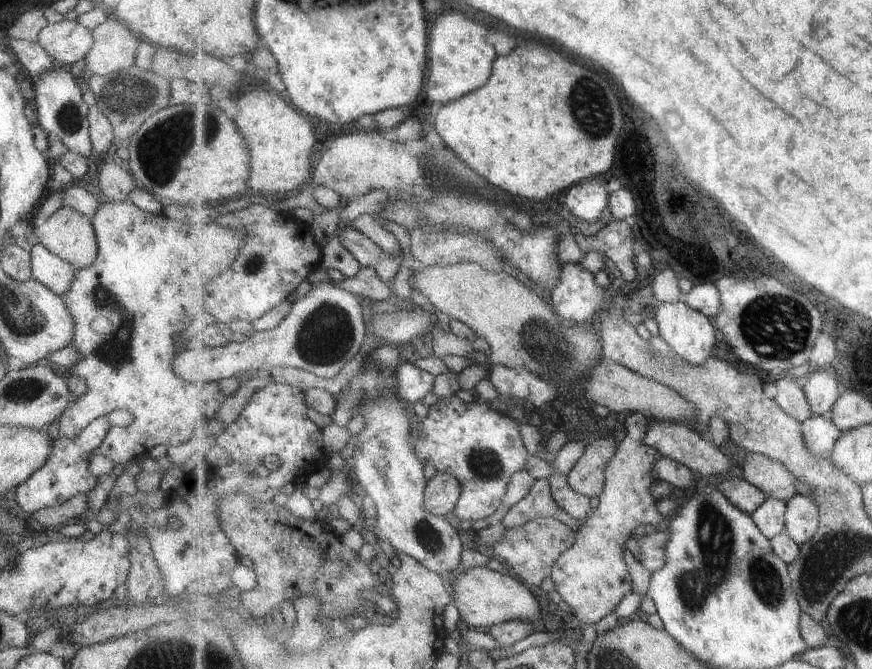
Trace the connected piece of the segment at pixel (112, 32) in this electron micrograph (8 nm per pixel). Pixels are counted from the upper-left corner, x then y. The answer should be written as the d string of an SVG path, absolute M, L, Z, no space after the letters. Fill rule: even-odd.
M107 18L91 30L92 45L83 55L79 66L85 67L93 75L104 75L113 72L123 71L134 64L135 51L138 38L131 32L125 23L119 22L116 18Z

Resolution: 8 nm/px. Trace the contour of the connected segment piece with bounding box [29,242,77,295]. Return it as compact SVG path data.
M35 243L30 249L30 278L56 295L70 289L77 272L69 262L50 253L42 244Z

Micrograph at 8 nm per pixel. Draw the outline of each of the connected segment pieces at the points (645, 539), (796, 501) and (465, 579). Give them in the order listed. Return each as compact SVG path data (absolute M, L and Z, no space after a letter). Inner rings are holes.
M648 531L639 539L641 546L641 561L653 573L659 572L667 564L666 550L671 538L671 532Z
M797 493L787 501L785 532L799 544L809 542L820 527L820 508L809 493Z
M488 567L469 568L461 574L450 589L453 604L462 620L470 627L492 628L509 621L529 621L540 628L541 608L539 600L531 594L531 590L513 576L505 576Z

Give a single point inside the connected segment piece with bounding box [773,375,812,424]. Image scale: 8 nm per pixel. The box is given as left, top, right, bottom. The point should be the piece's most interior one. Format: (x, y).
(790, 396)

